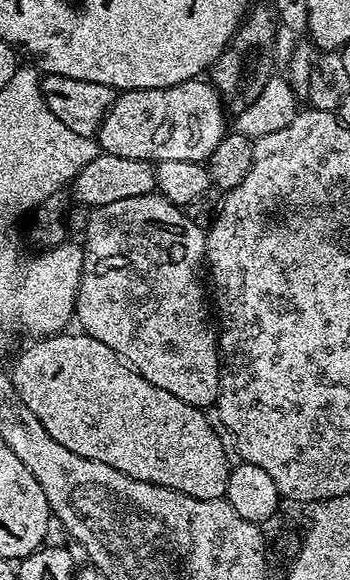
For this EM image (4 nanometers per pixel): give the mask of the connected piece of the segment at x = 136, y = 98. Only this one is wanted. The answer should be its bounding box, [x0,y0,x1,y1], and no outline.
[95,77,227,164]

